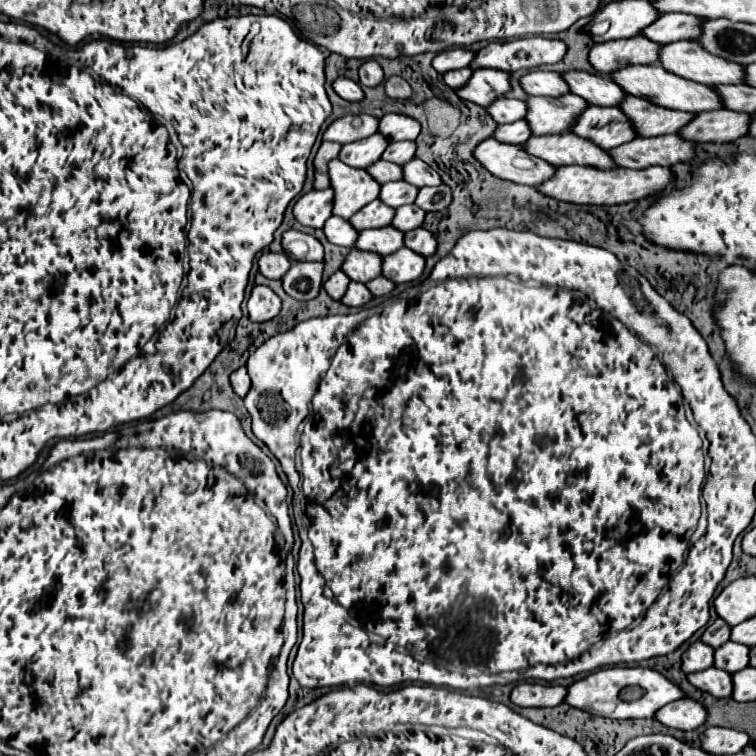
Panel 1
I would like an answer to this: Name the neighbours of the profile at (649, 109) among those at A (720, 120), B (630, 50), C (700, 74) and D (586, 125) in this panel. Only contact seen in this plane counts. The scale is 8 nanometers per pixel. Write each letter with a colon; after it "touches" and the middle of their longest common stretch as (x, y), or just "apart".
A: touches (687, 124)
B: apart
C: apart
D: touches (630, 119)

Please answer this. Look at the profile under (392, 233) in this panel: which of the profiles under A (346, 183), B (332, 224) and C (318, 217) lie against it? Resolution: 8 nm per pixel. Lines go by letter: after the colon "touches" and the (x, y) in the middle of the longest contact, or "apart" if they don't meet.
A: apart
B: touches (357, 239)
C: apart

